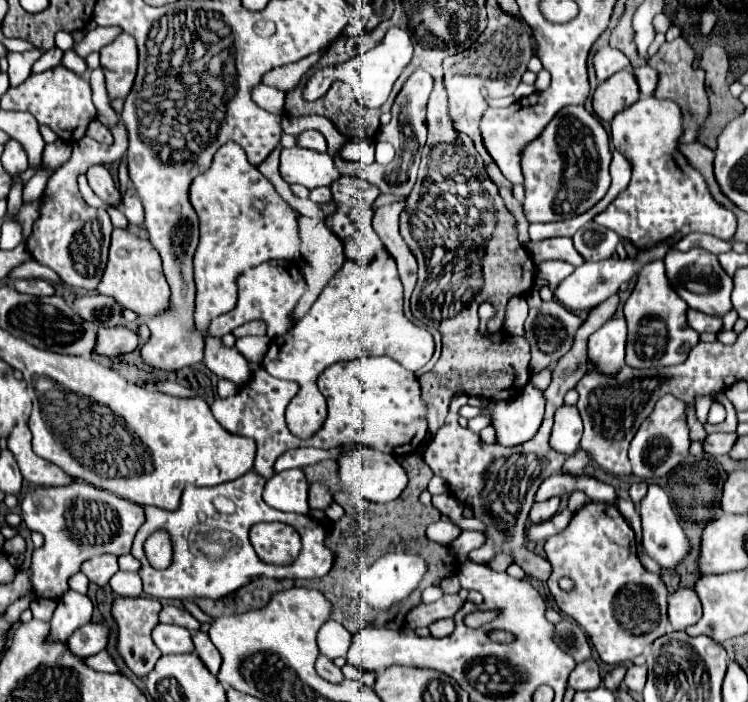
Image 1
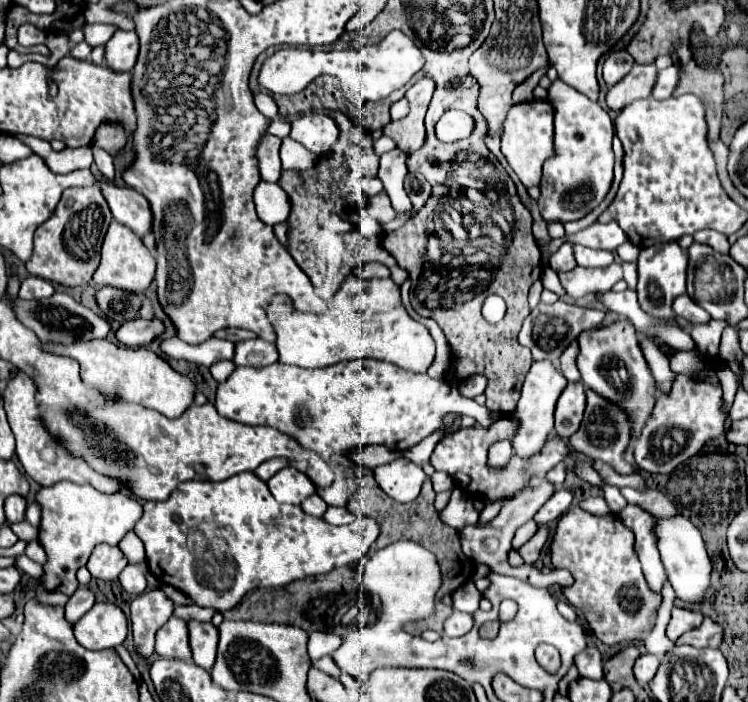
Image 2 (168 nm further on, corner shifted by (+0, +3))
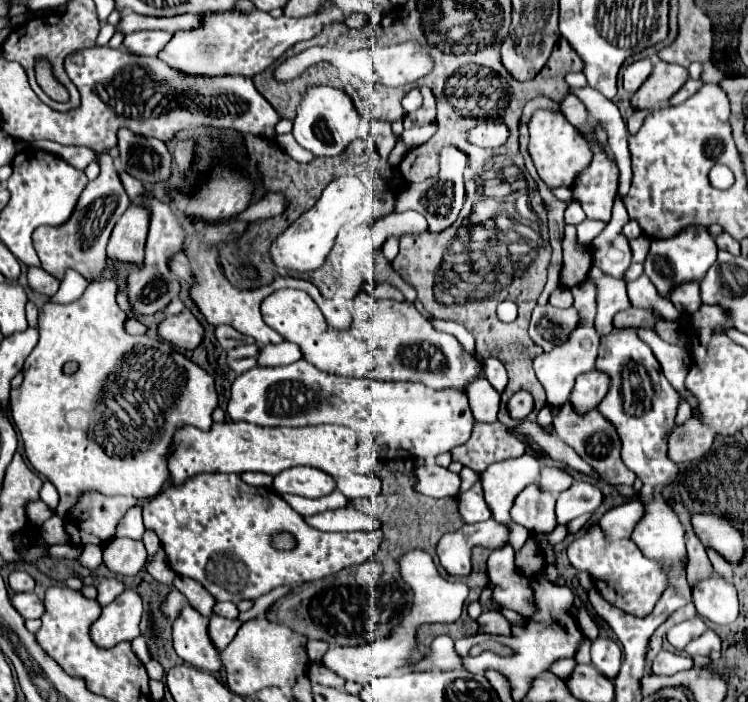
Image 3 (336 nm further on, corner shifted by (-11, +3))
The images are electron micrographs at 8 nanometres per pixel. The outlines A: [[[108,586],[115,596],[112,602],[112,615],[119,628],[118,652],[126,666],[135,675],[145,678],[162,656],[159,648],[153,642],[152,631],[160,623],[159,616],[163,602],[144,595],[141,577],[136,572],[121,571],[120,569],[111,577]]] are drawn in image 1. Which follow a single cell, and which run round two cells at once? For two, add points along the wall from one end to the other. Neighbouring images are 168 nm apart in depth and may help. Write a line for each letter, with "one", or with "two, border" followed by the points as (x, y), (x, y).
A: two, border (143, 595), (129, 596), (115, 596)

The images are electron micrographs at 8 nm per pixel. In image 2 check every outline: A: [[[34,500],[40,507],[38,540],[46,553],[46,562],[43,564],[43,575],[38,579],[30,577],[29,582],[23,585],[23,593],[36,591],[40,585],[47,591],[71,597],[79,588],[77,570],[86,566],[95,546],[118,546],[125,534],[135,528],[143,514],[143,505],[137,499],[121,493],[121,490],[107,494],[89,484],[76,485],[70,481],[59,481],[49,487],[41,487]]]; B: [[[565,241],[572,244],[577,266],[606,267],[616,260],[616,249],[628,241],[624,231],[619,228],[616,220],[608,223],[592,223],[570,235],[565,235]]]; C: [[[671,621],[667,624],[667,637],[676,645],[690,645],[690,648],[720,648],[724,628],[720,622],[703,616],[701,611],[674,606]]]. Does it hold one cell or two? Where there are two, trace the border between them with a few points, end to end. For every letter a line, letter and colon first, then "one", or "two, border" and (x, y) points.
A: one
B: two, border (573, 247), (576, 244), (581, 244), (589, 248), (610, 250), (614, 253)
C: two, border (704, 616), (699, 624), (683, 632), (676, 641)

